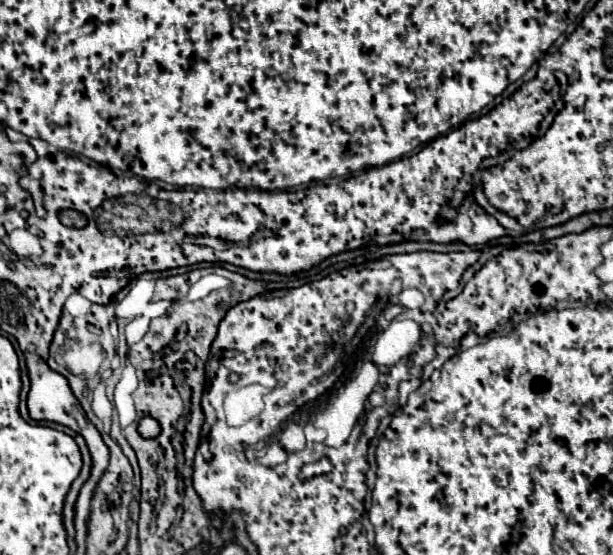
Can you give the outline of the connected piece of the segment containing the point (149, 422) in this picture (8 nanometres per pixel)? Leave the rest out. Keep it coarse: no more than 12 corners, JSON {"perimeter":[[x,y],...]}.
{"perimeter":[[146,416],[138,424],[144,438],[160,436],[160,424]]}

